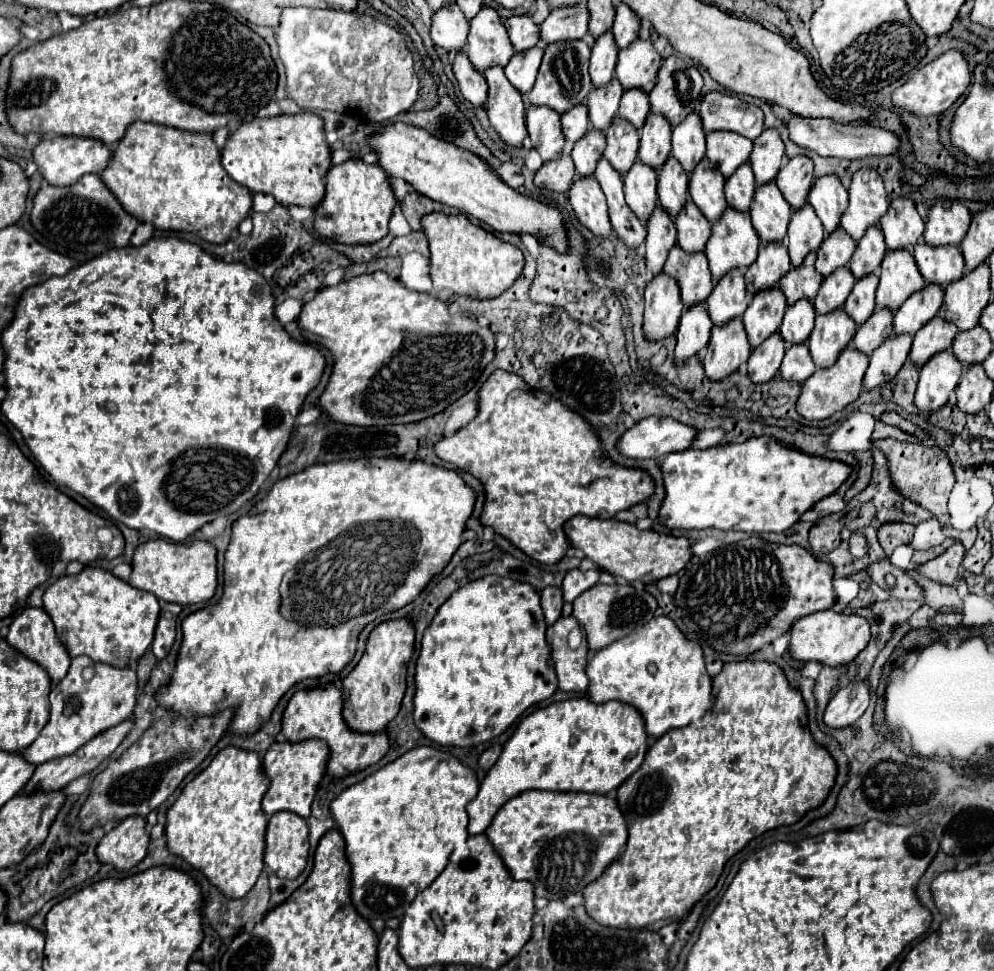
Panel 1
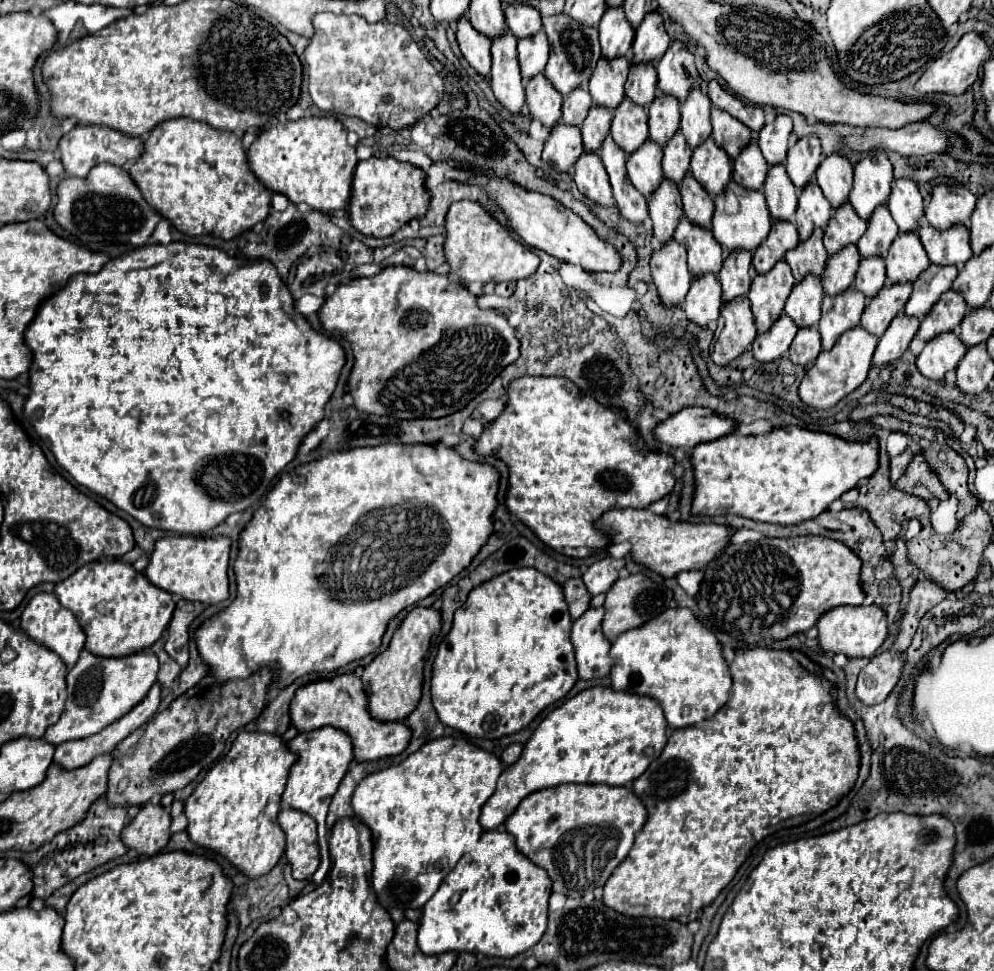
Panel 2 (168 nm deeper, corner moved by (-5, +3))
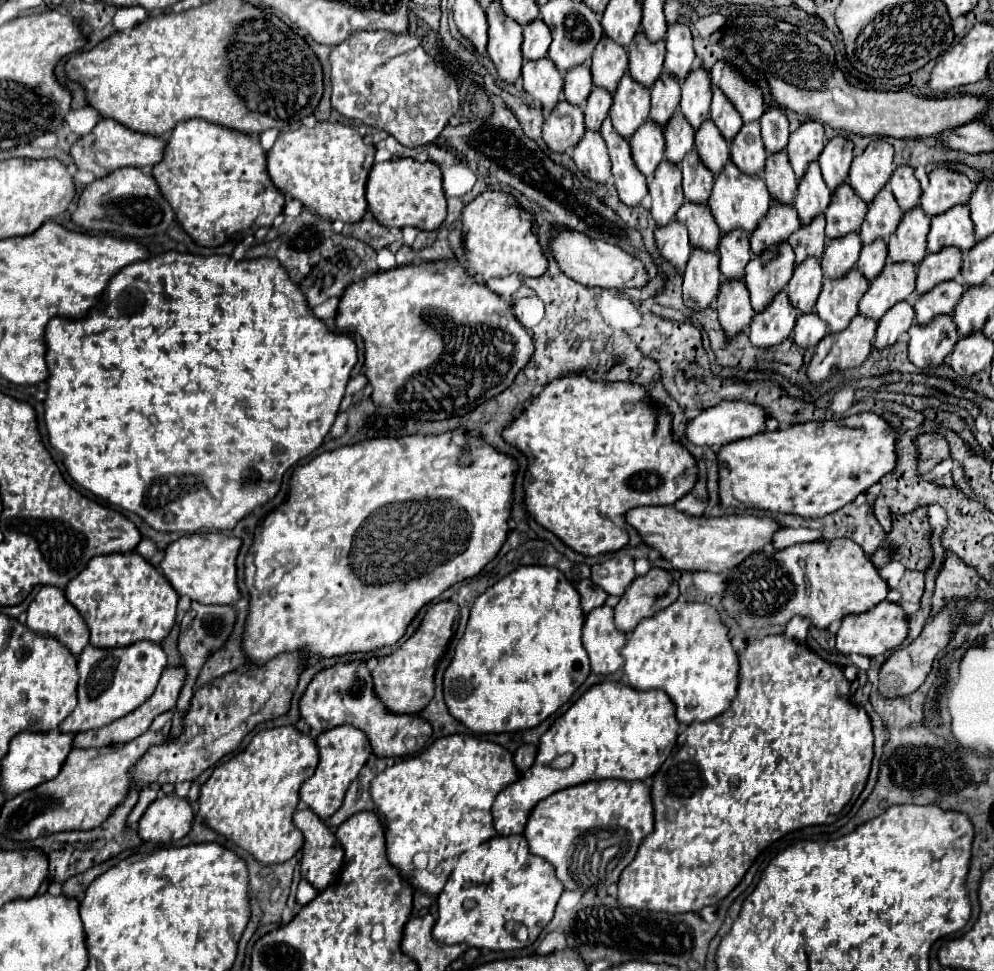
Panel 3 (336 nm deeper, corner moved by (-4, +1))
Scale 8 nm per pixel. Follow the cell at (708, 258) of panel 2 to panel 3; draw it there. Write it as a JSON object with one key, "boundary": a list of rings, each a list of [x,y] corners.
{"boundary":[[[684,202],[680,206],[676,218],[686,224],[692,246],[706,248],[710,252],[716,250],[716,246],[720,242],[720,228],[718,228],[708,204]]]}

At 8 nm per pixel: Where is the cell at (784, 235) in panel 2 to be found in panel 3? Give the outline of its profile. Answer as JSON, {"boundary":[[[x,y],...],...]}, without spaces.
{"boundary":[[[772,200],[768,214],[758,222],[758,228],[750,234],[752,252],[758,254],[770,244],[786,240],[798,228],[800,228],[800,218],[796,208],[792,204],[782,204],[778,200]]]}

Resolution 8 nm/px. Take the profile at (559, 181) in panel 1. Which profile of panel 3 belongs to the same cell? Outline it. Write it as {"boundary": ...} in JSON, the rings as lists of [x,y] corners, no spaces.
{"boundary":[[[560,98],[558,106],[548,114],[544,122],[544,142],[552,152],[566,152],[578,144],[584,136],[584,112],[580,106],[570,104],[568,100]]]}

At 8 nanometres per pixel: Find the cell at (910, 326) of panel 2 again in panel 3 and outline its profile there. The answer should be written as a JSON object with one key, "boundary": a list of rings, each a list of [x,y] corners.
{"boundary":[[[908,302],[894,304],[880,320],[874,336],[874,346],[878,350],[892,346],[902,332],[906,332],[914,324],[914,308]]]}

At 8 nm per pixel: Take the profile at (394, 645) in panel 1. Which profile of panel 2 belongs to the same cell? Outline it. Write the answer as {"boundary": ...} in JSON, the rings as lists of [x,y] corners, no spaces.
{"boundary":[[[423,606],[413,608],[393,632],[387,650],[375,656],[373,662],[365,666],[361,680],[367,692],[367,710],[375,720],[379,722],[405,720],[415,710],[423,686],[423,664],[425,664],[423,658],[429,650],[431,636],[439,628],[441,628],[441,618],[437,610]]]}

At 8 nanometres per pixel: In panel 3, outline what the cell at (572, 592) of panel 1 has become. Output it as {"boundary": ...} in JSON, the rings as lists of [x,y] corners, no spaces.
{"boundary":[[[616,554],[610,560],[592,566],[592,582],[614,596],[622,596],[634,578],[634,558],[630,554]]]}

